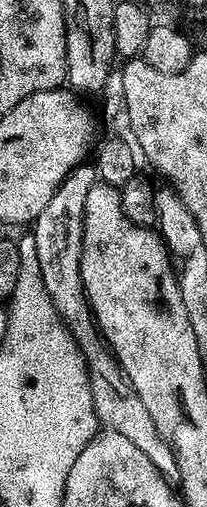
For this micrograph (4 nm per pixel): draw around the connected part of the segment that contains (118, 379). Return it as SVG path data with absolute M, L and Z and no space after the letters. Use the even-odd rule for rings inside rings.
M78 164L61 181L55 196L51 196L51 200L47 200L47 208L43 208L43 212L39 212L37 221L32 223L31 226L31 232L35 236L35 249L39 256L39 272L43 272L43 285L47 288L47 296L51 296L51 302L55 304L55 308L65 321L66 326L72 331L73 338L79 344L81 354L84 355L85 362L89 365L89 387L91 388L91 398L95 404L98 423L104 429L119 432L119 436L125 437L130 444L135 444L135 448L139 448L139 452L143 452L143 456L147 456L147 460L151 460L151 464L155 464L159 476L165 482L177 484L179 483L179 464L175 460L175 452L171 452L167 440L163 440L163 436L159 436L159 428L155 428L151 416L147 416L147 408L143 408L143 402L139 400L139 396L133 391L129 382L126 381L125 375L121 373L121 366L118 365L116 358L107 349L93 320L93 313L89 309L89 300L83 288L81 276L83 212L87 208L87 195L90 194L91 188L97 185L98 181L96 165L84 166L84 164Z

